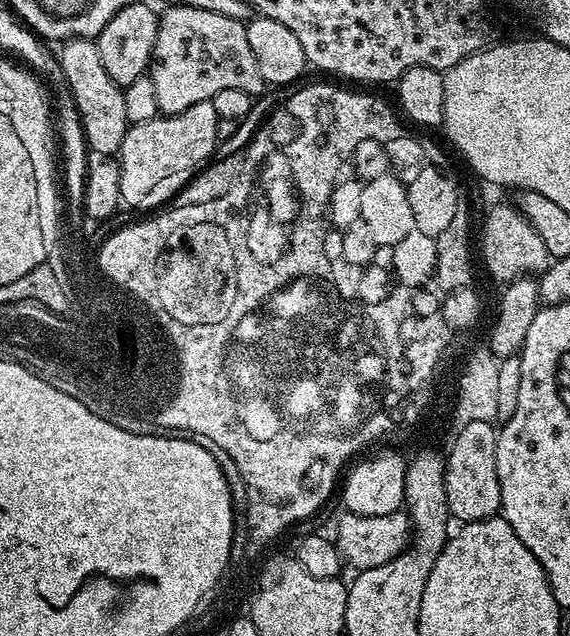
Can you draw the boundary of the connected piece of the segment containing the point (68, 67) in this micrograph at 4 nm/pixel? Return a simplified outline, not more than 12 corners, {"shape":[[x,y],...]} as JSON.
{"shape":[[95,42],[59,63],[93,153],[117,156],[129,127],[123,88]]}

